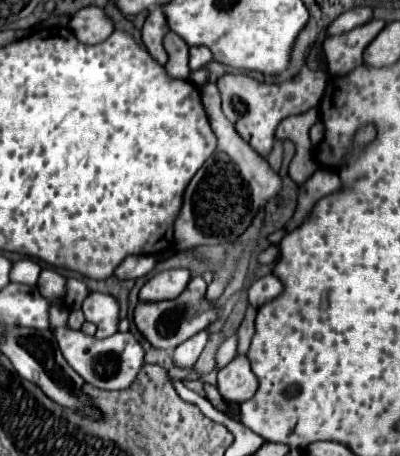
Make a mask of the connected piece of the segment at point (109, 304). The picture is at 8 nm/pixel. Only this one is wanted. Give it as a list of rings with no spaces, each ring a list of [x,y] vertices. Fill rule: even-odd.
[[[90,293],[81,307],[86,321],[96,323],[96,337],[110,337],[118,331],[120,305],[116,297],[106,293]]]

